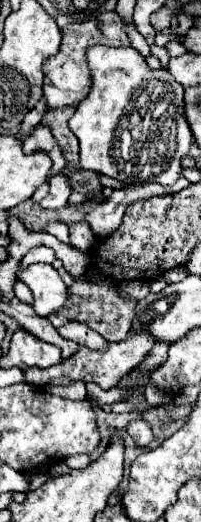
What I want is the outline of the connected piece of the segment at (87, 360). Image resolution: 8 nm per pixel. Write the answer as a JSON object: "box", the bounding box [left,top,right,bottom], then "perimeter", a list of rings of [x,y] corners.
{"box":[25,333,155,389],"perimeter":[[[139,333],[139,335],[129,335],[129,339],[121,341],[121,343],[109,343],[107,351],[91,351],[91,349],[85,349],[85,347],[79,347],[79,351],[75,351],[69,359],[61,361],[59,365],[53,365],[53,367],[47,367],[47,369],[39,369],[39,367],[29,367],[25,371],[25,381],[31,383],[31,385],[45,385],[49,379],[55,379],[55,377],[71,377],[75,381],[85,381],[85,383],[95,383],[99,385],[101,389],[111,389],[119,383],[119,379],[123,375],[127,375],[131,369],[135,369],[143,357],[147,355],[147,351],[155,345],[155,339],[149,335],[149,333]]]}

